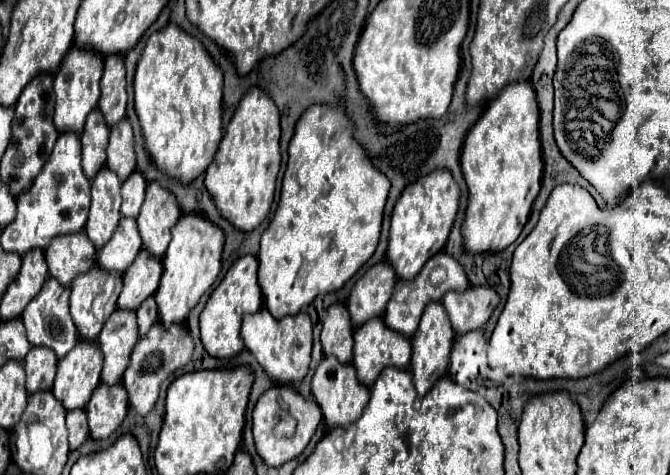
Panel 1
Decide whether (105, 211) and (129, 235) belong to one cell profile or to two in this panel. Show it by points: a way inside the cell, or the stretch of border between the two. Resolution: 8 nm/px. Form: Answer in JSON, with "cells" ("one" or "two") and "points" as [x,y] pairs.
{"cells":"two","points":[[96,251],[99,251],[109,242],[122,217]]}

